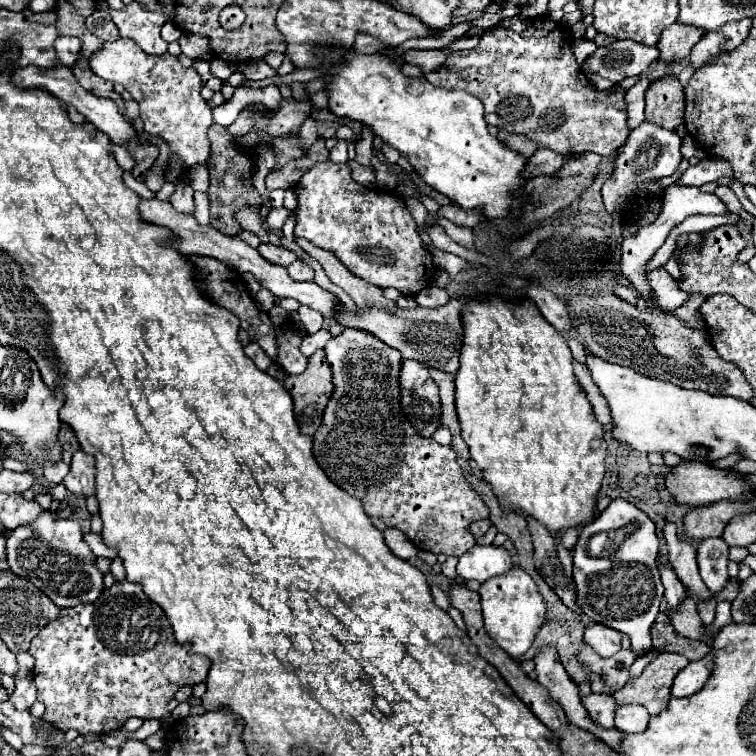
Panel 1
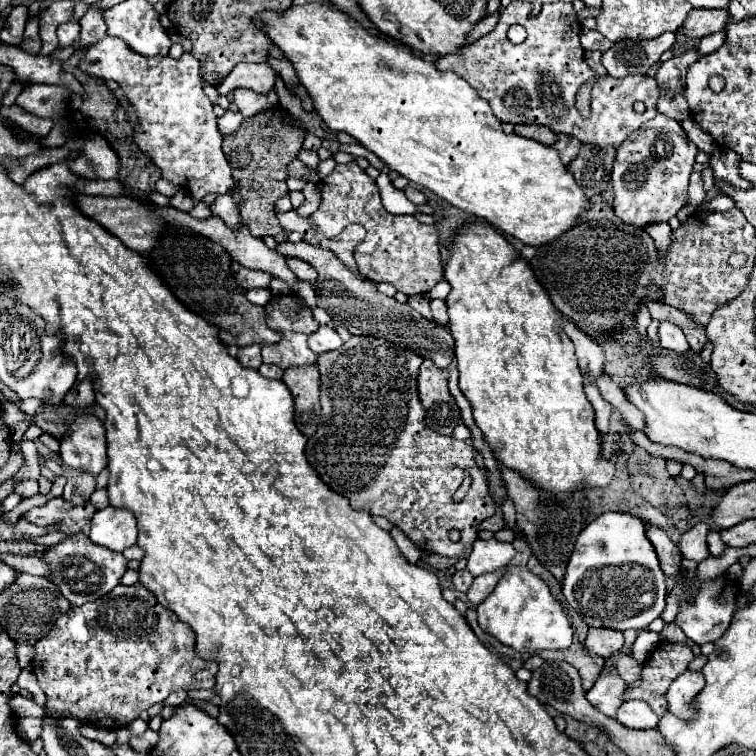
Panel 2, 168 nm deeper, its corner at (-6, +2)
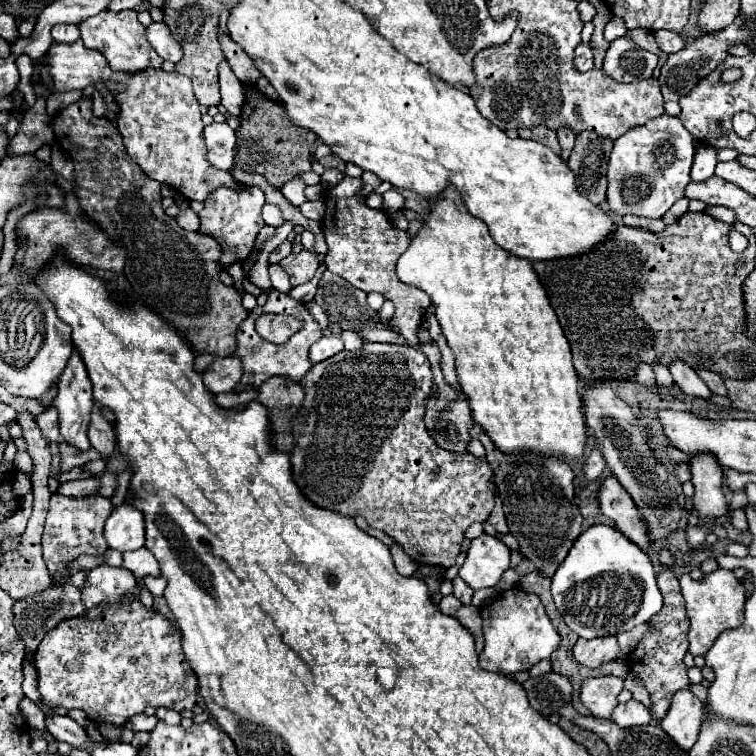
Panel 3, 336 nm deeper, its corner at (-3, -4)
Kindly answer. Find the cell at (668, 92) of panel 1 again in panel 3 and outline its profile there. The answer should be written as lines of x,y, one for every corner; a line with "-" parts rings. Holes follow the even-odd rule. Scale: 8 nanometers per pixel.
737,17
729,27
725,27
719,33
709,33
709,35
701,35
699,39
695,39
693,43
689,43
685,49
669,55
667,63
661,69
659,75
659,83
661,83
661,93
665,97
665,113
671,117
679,117
681,107
679,107
679,97
689,93
699,79
703,79
705,71
713,71
729,53
727,47
729,43
747,43
749,41
749,33
743,27
743,21

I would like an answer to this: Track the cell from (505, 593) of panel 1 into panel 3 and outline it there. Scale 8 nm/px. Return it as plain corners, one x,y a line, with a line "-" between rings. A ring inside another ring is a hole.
519,587
501,593
488,605
481,607
485,649
479,655
479,665
495,673
517,673
531,669
537,661
551,657
559,649
559,633
553,621
547,617
545,605
535,593
527,593

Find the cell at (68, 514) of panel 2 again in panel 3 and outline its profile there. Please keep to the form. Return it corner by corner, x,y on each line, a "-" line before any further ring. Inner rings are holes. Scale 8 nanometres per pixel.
53,495
49,503
49,513
42,535
42,553
47,569
57,575
65,575
65,565
71,563
77,555
97,555
107,549
103,537
103,521
111,513
113,505
109,499
91,495
91,497
63,497

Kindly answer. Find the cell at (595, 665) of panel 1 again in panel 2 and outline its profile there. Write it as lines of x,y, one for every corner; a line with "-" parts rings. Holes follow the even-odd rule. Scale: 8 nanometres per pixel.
614,653
610,659
616,661
616,671
620,673
620,677
622,677
626,683
634,683
634,681
640,677
642,665
640,665
634,657
622,655
622,653

